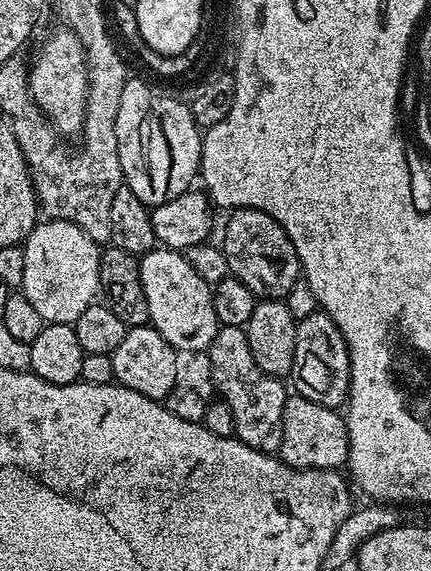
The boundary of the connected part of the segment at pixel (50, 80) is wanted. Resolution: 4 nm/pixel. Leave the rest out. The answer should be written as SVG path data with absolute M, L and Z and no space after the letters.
M58 28L35 50L35 55L29 58L27 72L27 86L31 90L31 99L38 104L43 115L60 135L78 135L83 128L83 116L87 105L86 81L82 77L86 72L86 64L83 59L83 44L74 32L68 28Z

